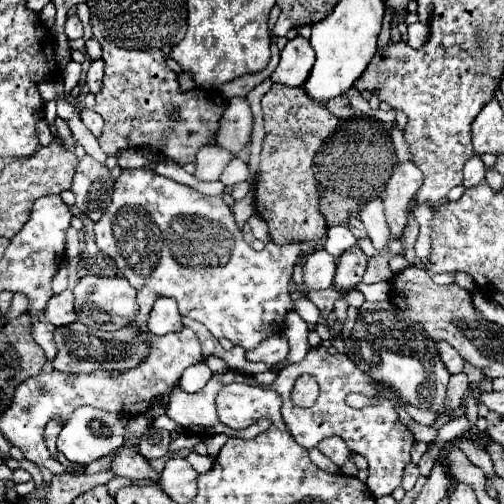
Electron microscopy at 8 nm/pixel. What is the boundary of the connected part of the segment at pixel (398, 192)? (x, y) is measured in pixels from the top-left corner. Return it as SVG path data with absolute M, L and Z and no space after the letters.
M396 160L394 172L390 172L390 180L384 186L384 214L392 234L398 238L406 226L406 206L410 198L422 186L422 172L414 164L400 164Z

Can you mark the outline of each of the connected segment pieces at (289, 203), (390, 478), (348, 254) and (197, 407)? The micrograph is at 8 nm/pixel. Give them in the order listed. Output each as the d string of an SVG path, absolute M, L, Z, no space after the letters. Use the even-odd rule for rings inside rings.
M272 84L272 88L262 98L264 110L264 148L260 154L260 176L256 178L256 212L268 224L268 234L274 244L292 244L292 242L316 242L326 234L326 222L318 212L318 186L314 180L314 156L320 146L326 142L330 132L338 126L338 118L328 112L318 100L310 100L302 88L290 88L282 84Z
M326 346L310 348L302 362L288 364L282 372L278 372L278 380L272 384L272 388L278 390L284 400L282 402L282 418L286 422L290 434L294 436L294 440L300 446L310 450L328 436L340 436L354 454L362 454L368 460L370 476L366 480L366 486L370 488L370 492L376 498L392 494L400 486L404 466L410 462L414 434L408 430L408 426L404 426L400 422L396 404L378 390L378 382L374 378L366 376L366 372L358 370L358 366L346 354L332 356L332 354L328 354ZM302 374L312 374L320 386L320 396L312 408L298 408L292 404L292 398L290 398L294 382ZM350 392L360 392L360 394L366 394L368 398L378 398L380 404L366 406L362 410L354 410L354 408L346 406L346 396Z
M358 246L348 248L338 258L336 276L334 276L334 288L356 288L362 282L366 262L368 262L368 258Z
M226 370L226 372L222 372L222 374L212 374L212 378L208 380L208 384L206 384L200 392L196 392L196 394L188 394L188 392L184 392L182 388L176 388L176 390L170 394L170 404L168 404L168 408L166 408L166 416L172 418L178 426L182 426L182 428L186 428L188 432L194 432L194 434L198 434L198 436L226 434L228 437L251 439L258 434L265 432L269 428L268 419L262 418L248 428L242 430L230 429L218 420L218 416L216 416L216 406L214 406L214 398L216 398L216 394L218 394L218 390L220 390L222 386L232 384L232 382L256 384L254 376L250 376L250 374L242 374L242 372L236 372L236 370Z

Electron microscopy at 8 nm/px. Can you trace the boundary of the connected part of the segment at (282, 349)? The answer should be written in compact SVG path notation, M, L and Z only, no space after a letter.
M284 334L278 336L270 336L270 340L264 340L262 344L258 344L258 348L246 352L246 360L248 362L264 362L264 364L276 364L286 360L288 354L288 340Z

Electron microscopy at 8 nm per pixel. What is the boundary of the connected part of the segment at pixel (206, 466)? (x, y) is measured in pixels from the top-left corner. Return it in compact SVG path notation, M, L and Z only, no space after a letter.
M190 452L188 454L188 458L186 458L192 466L194 466L194 470L196 472L208 472L210 468L212 468L212 464L214 464L214 458L212 456L200 456L198 452Z

